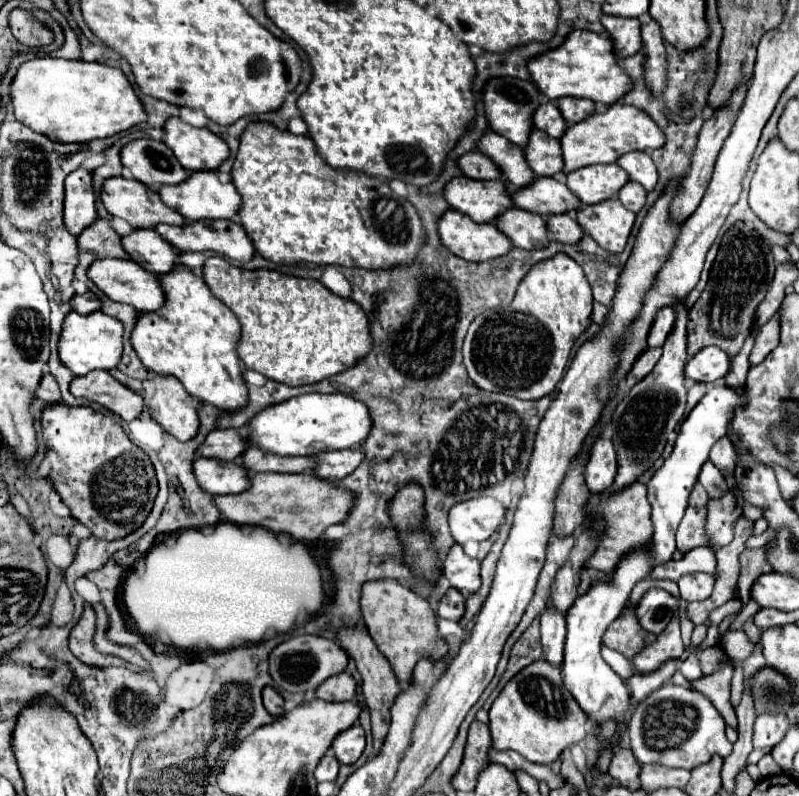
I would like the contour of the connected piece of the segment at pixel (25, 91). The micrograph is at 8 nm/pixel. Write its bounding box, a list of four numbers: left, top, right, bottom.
[12,55,146,143]

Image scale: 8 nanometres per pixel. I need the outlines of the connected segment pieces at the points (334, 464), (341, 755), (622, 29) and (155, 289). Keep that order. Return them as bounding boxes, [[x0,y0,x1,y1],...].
[[312,449,364,481],[332,725,366,765],[602,15,642,59],[88,259,166,313]]

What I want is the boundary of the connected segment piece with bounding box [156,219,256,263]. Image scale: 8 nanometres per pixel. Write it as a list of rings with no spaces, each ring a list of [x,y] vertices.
[[[196,221],[196,223],[186,223],[184,227],[174,227],[174,225],[158,225],[156,231],[172,245],[176,245],[180,251],[214,251],[220,255],[226,255],[234,261],[240,263],[248,263],[256,249],[252,245],[252,241],[246,237],[246,231],[242,225],[238,225],[236,221]]]

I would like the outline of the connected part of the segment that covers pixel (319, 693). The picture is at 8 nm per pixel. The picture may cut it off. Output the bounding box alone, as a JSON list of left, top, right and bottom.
[316,673,356,701]

